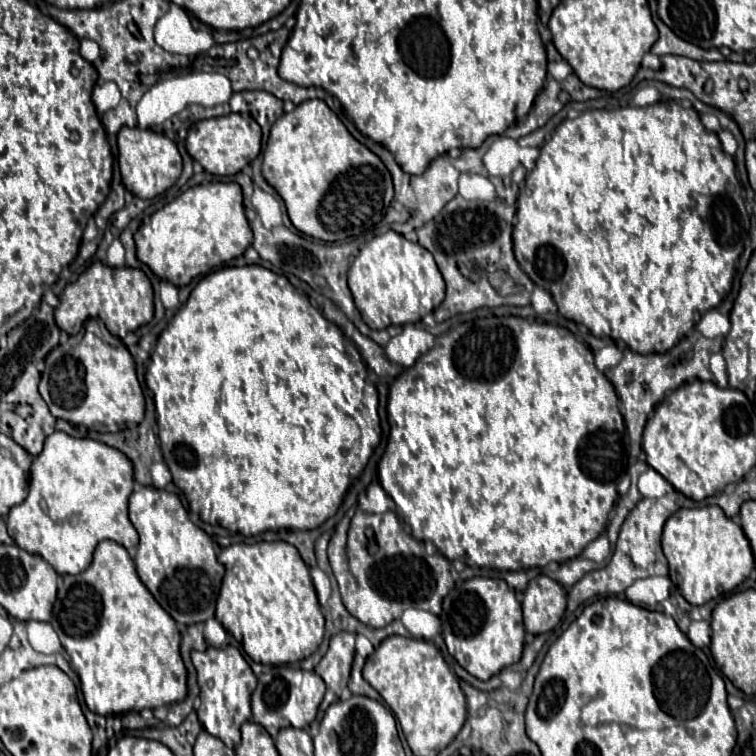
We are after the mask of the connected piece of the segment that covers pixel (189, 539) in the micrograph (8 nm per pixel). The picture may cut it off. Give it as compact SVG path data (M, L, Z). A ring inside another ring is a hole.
M143 486L129 498L129 518L139 532L137 574L161 608L185 626L213 618L225 568L217 562L213 540L199 526L193 526L179 496Z

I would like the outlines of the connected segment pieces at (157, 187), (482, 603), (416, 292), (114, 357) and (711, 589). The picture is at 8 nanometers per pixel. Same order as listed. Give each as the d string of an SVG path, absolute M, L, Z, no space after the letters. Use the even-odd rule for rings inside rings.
M123 126L119 130L119 172L121 172L121 180L125 184L125 188L139 196L139 198L153 198L161 192L165 192L167 188L171 188L179 174L181 174L181 154L175 146L173 140L169 140L163 134L157 134L153 130L143 130L139 126L129 128Z
M469 578L461 580L443 600L441 612L443 636L451 656L475 678L489 680L503 668L517 664L523 654L525 628L521 604L515 592L501 578Z
M393 230L375 236L361 248L349 268L349 288L363 320L375 330L419 322L445 298L445 282L431 252Z
M89 318L83 326L83 332L79 338L69 342L69 346L57 346L49 356L47 356L47 366L41 376L39 384L39 394L47 402L51 414L55 418L67 420L75 426L83 424L89 430L95 432L121 432L127 428L127 424L139 424L145 414L145 398L143 390L137 380L135 372L135 362L125 344L111 336L105 324L99 318Z
M719 506L677 510L663 526L663 554L669 562L669 578L681 596L695 606L733 592L753 570L751 546L739 524L729 520Z

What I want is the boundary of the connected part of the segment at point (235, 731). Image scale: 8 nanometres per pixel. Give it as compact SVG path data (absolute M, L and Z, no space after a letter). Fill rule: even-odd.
M207 648L205 652L193 650L193 664L197 668L197 680L201 686L201 706L197 710L199 722L211 734L221 738L229 748L241 742L241 724L251 720L251 692L257 686L257 678L243 658L243 654L233 648Z

